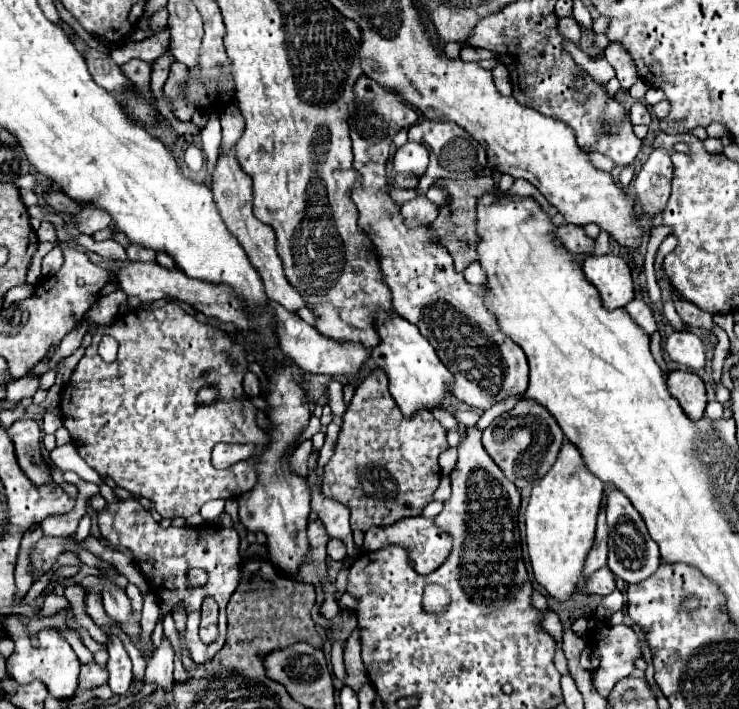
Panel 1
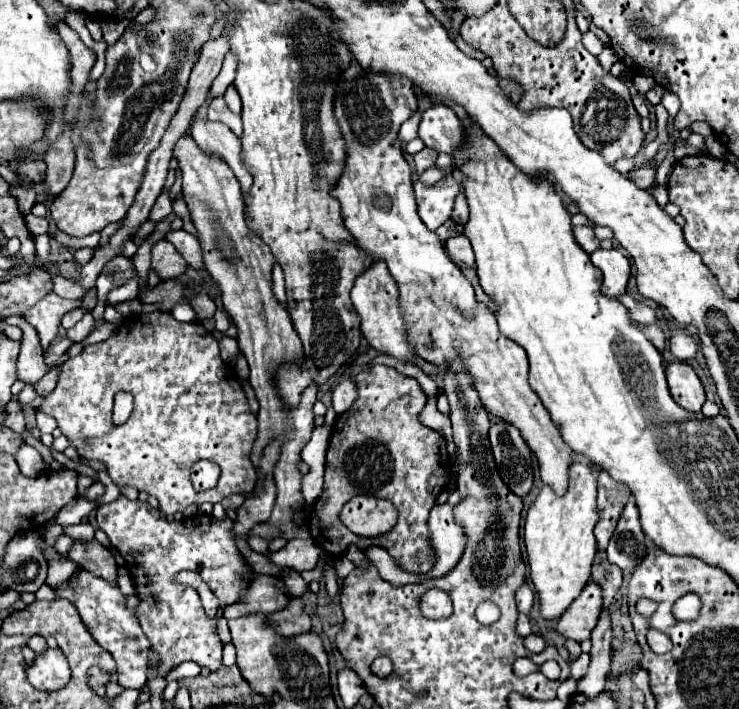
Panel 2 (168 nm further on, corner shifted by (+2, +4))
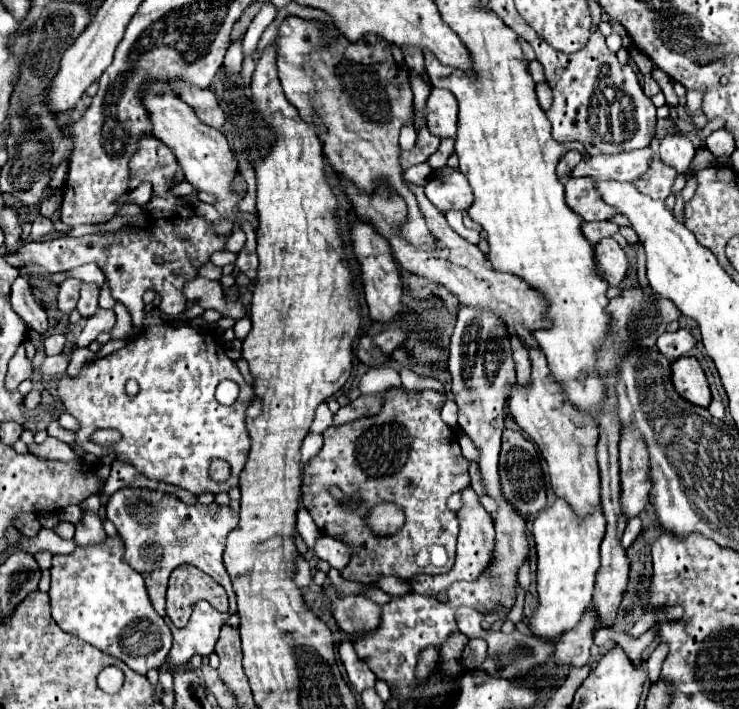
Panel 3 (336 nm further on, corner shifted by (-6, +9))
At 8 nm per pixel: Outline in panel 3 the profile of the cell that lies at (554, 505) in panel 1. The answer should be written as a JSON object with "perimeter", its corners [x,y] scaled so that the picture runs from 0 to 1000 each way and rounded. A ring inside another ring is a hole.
{"perimeter":[[[752,704],[752,709],[744,718],[728,724],[720,743],[720,757],[728,780],[728,856],[714,873],[720,896],[750,901],[758,898],[758,893],[766,893],[782,882],[788,865],[798,856],[804,839],[806,808],[812,803],[812,766],[817,757],[817,746],[817,726],[812,721],[796,726],[793,732],[782,732],[763,704]]]}

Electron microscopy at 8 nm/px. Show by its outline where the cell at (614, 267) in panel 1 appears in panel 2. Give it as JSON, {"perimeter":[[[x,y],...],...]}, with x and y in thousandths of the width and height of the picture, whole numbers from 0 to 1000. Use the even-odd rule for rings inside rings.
{"perimeter":[[[809,350],[798,358],[798,367],[817,386],[815,412],[823,420],[839,420],[842,415],[847,415],[847,401],[850,401],[850,392],[853,392],[853,370],[839,353]]]}

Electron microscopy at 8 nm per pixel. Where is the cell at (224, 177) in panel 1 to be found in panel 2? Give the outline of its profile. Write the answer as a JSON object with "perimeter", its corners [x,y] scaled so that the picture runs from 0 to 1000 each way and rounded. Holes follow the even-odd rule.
{"perimeter":[[[263,169],[257,178],[257,192],[271,206],[271,212],[300,223],[322,251],[327,271],[336,274],[341,265],[341,248],[327,228],[325,195],[306,175],[284,169]]]}

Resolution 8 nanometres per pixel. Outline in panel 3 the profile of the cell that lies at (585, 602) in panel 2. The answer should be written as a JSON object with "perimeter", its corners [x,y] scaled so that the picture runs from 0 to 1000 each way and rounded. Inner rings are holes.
{"perimeter":[[[793,862],[779,882],[779,887],[755,898],[750,935],[755,941],[790,941],[798,932],[798,910],[801,910],[801,884],[804,884],[804,862]]]}

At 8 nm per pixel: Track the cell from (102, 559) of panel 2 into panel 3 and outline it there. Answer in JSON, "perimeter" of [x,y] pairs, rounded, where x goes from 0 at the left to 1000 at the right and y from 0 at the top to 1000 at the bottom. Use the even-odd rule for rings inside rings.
{"perimeter":[[[114,721],[111,732],[103,738],[103,755],[100,755],[103,769],[111,769],[111,772],[130,769],[141,760],[143,760],[143,752],[141,752],[135,729],[124,721]]]}

